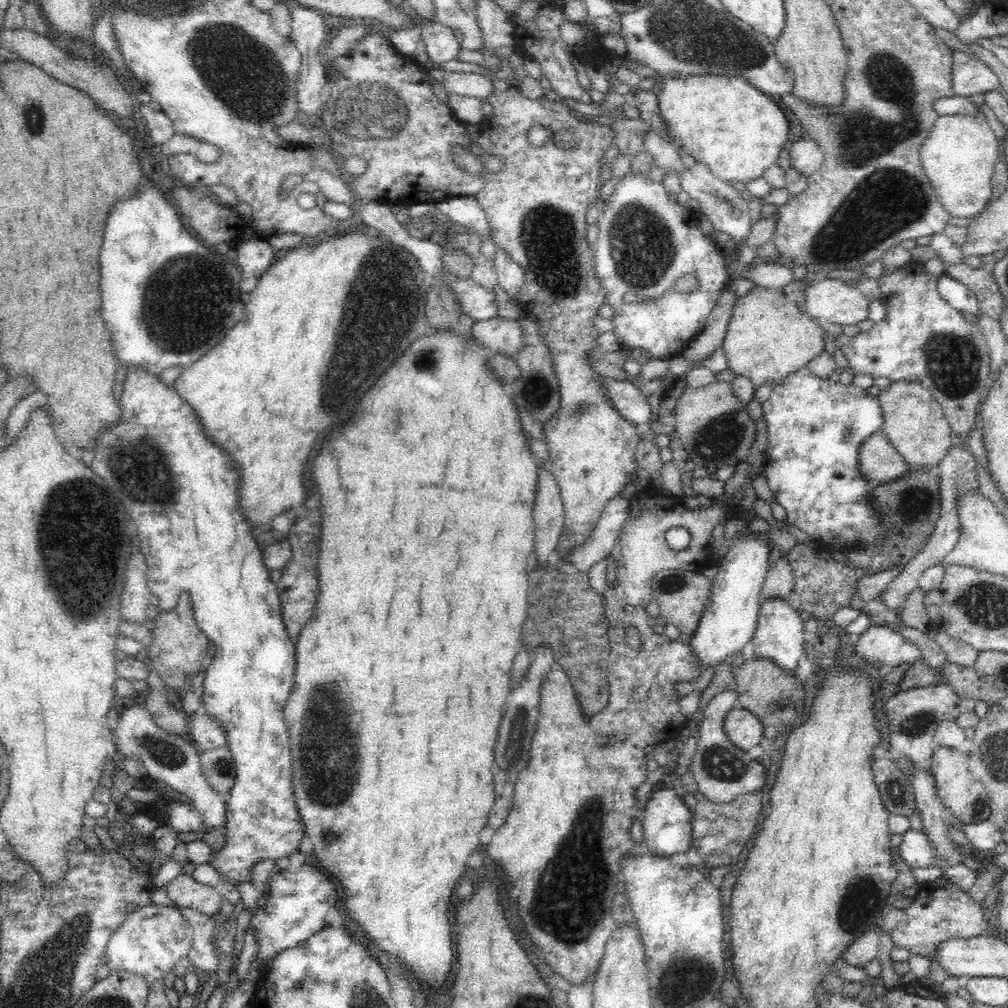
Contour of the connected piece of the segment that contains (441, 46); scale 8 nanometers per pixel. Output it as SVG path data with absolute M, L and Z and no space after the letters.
M426 23L421 28L421 39L426 45L426 52L434 68L445 70L445 62L455 59L461 49L453 29L440 23Z

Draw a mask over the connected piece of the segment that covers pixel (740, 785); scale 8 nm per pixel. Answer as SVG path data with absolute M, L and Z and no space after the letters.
M724 691L716 694L704 708L704 718L699 725L698 747L696 754L689 765L693 774L698 791L710 802L727 805L744 794L759 792L766 782L766 769L762 760L752 760L742 751L729 742L729 738L723 730L724 719L728 711L732 710L738 703L737 691Z

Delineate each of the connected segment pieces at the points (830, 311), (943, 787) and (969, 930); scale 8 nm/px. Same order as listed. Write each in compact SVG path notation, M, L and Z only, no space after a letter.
M820 277L803 294L806 315L821 323L856 325L868 317L870 302L854 281Z
M935 747L933 756L929 761L929 770L933 776L937 796L941 799L944 807L948 808L952 816L957 817L965 824L989 819L991 807L988 805L988 793L986 788L974 779L969 770L969 756L957 749Z
M941 875L936 880L926 880L919 885L919 888L905 911L903 919L899 919L891 937L895 946L901 946L911 950L911 954L930 956L934 948L947 938L972 938L984 934L992 934L987 923L987 914L982 911L982 904L976 903L969 895L968 890L962 890L957 884Z

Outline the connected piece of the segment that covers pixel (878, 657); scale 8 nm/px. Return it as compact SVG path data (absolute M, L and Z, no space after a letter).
M877 623L857 638L854 653L870 666L888 666L891 670L921 658L920 649L916 645L904 641L898 631Z

